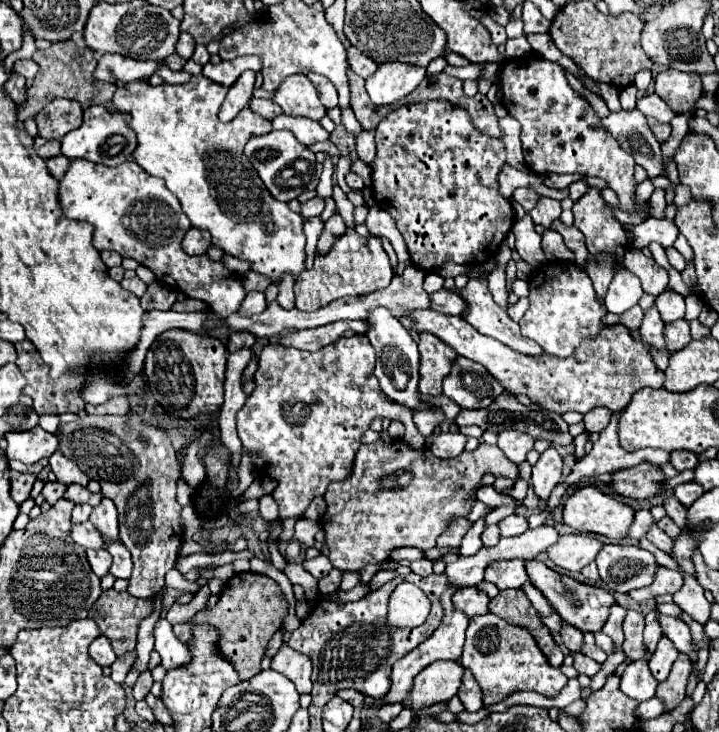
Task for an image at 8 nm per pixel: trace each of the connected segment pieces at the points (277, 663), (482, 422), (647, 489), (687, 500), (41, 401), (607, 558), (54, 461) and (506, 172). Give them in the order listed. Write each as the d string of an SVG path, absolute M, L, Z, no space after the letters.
M287 644L279 648L279 652L271 660L271 668L283 676L287 676L299 694L311 692L311 660L301 652L295 652Z
M507 392L499 394L499 396L495 398L495 404L489 404L487 408L479 408L479 410L467 410L467 408L463 408L463 410L457 414L455 422L457 422L459 426L471 426L471 424L475 424L475 426L479 426L479 428L483 428L483 430L487 430L487 432L493 432L493 434L499 434L499 432L503 432L503 430L507 430L507 428L515 428L515 430L519 430L519 432L531 434L535 440L543 438L543 440L547 440L547 442L551 442L551 444L559 444L559 446L569 446L569 444L573 444L573 436L569 434L569 426L561 420L559 414L547 412L545 408L541 408L541 406L537 406L537 404L523 406L523 404L517 402L515 396L511 396L511 394L507 394Z
M639 464L639 466L627 468L627 470L615 472L611 486L619 494L623 494L627 498L641 500L641 498L651 498L653 494L657 494L659 492L657 484L661 480L665 480L665 478L661 476L657 466L653 466L653 464Z
M687 482L687 484L679 484L675 488L675 496L679 498L679 502L683 506L689 506L691 502L695 502L699 496L703 494L703 488L697 482Z
M29 340L17 342L15 348L17 348L17 362L15 364L19 366L21 374L27 380L27 384L23 388L23 394L27 394L27 396L33 398L33 408L35 408L35 412L39 416L43 416L43 414L65 414L65 412L75 412L77 414L77 412L85 410L85 402L75 392L73 378L77 378L77 376L67 376L67 378L61 378L61 380L53 382L47 376L47 366L43 364L39 352L35 352L35 346Z
M603 546L597 554L601 580L613 592L629 592L633 588L647 588L655 580L657 558L639 546Z
M55 452L51 458L49 458L49 468L53 470L53 474L57 476L57 482L61 484L81 484L81 486L87 486L89 478L69 460L65 458L61 452Z
M503 166L501 172L499 172L499 194L505 198L505 200L511 200L511 194L515 188L519 186L527 186L527 188L533 188L533 190L539 190L541 196L549 196L549 198L555 198L555 200L565 200L569 198L569 190L553 190L549 186L543 184L543 178L537 176L535 172L531 170L515 170L511 166Z

